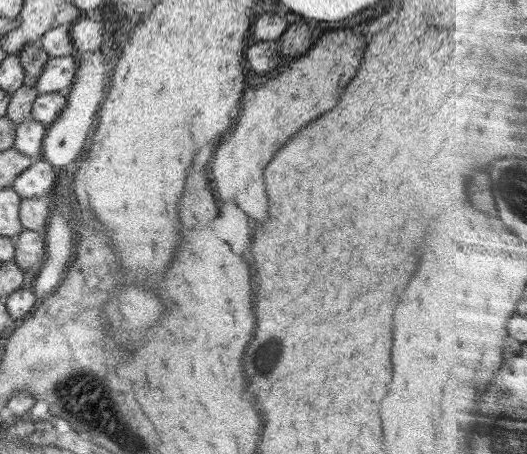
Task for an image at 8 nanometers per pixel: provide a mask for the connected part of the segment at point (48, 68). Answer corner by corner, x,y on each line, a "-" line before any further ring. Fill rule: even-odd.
71,55
50,57
36,82
38,94
66,93
74,83
77,61

